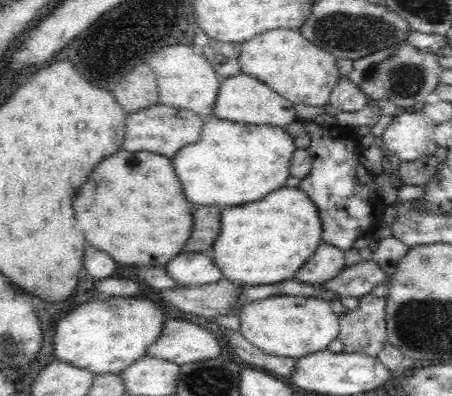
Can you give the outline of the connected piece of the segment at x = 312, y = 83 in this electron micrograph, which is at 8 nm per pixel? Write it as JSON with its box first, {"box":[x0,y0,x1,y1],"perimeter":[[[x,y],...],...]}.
{"box":[238,28,342,107],"perimeter":[[[275,28],[240,43],[238,63],[240,72],[263,81],[291,103],[323,107],[329,104],[331,92],[342,78],[335,65],[337,60],[330,52],[305,40],[299,32]]]}

